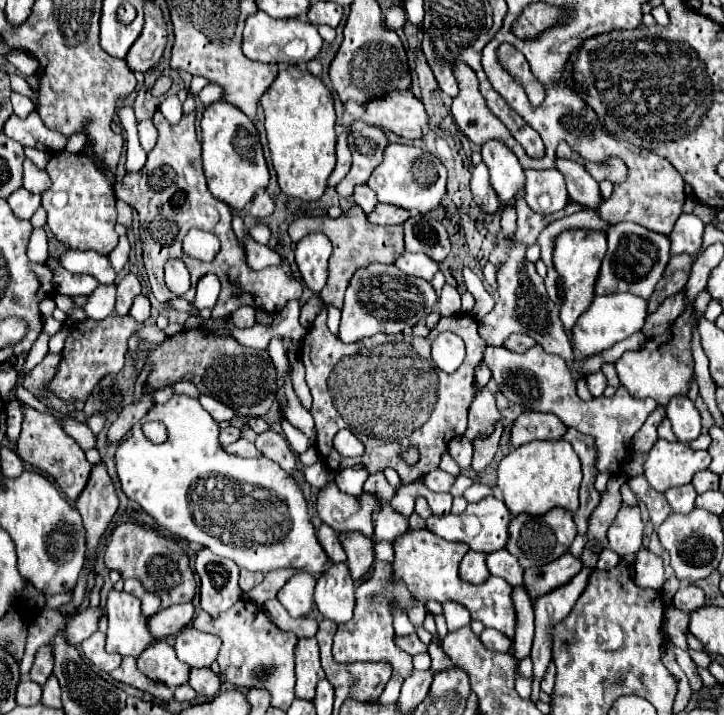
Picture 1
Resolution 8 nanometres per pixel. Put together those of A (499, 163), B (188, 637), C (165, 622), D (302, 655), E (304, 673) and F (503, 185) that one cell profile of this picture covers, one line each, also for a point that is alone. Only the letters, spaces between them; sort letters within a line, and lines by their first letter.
A F
B
C
D E

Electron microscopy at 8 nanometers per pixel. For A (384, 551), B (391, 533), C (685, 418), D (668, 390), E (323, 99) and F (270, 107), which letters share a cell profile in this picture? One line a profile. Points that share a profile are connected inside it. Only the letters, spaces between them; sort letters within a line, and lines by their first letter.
A
B
C
D
E F

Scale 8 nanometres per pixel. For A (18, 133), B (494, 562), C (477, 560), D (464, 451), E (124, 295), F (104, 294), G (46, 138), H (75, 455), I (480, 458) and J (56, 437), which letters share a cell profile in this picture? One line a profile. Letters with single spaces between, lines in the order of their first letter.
A G
B
C
D
E
F
H J
I

